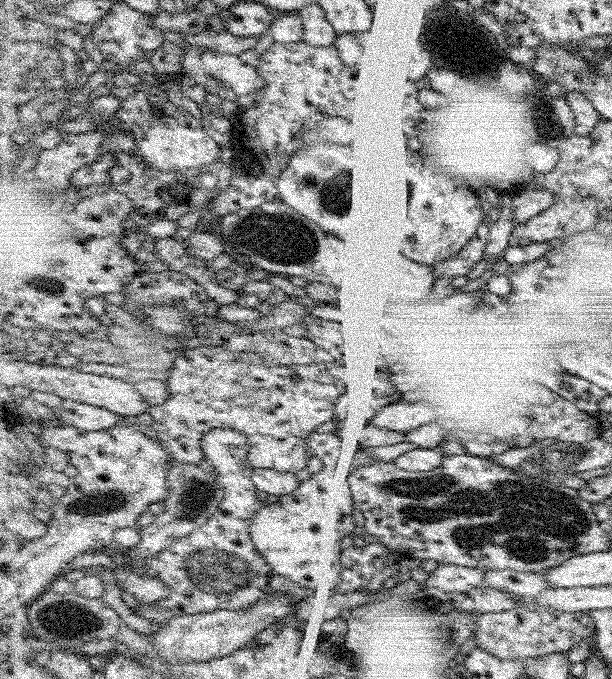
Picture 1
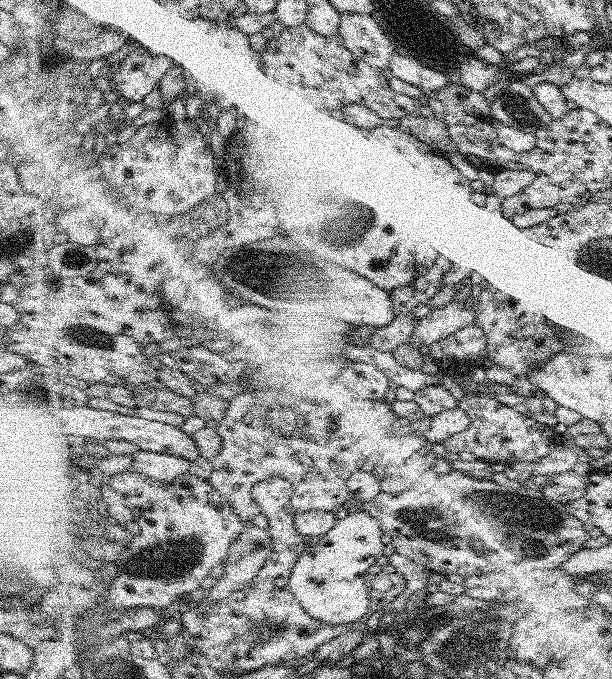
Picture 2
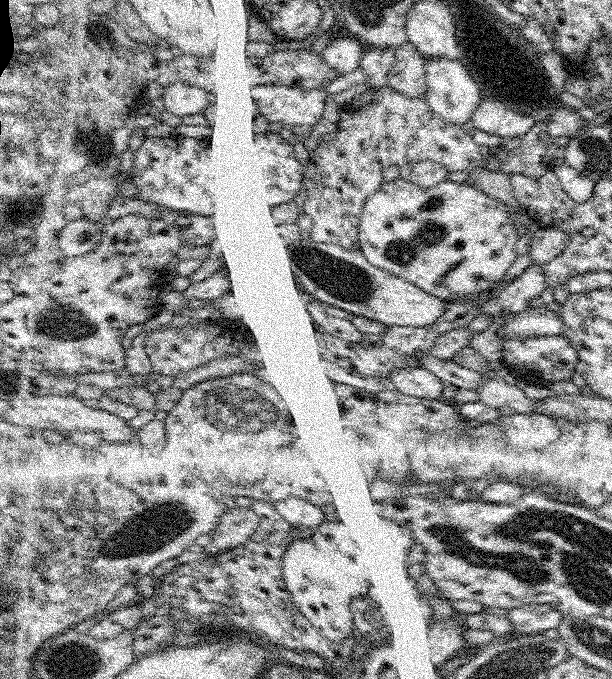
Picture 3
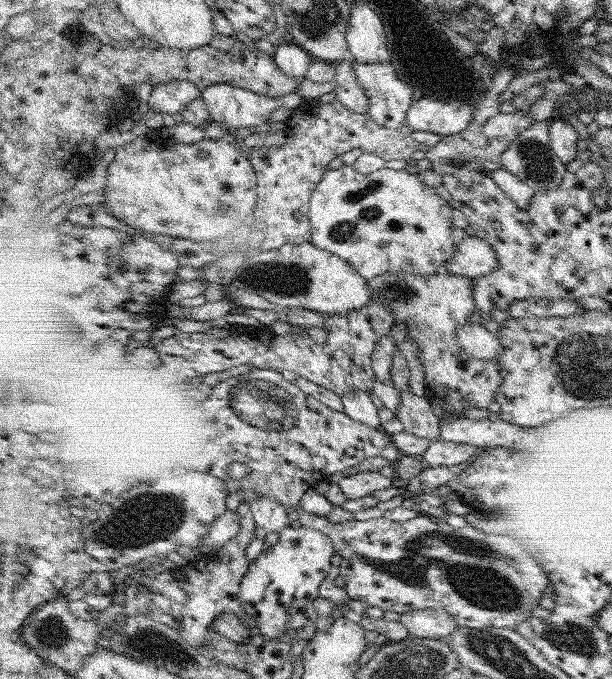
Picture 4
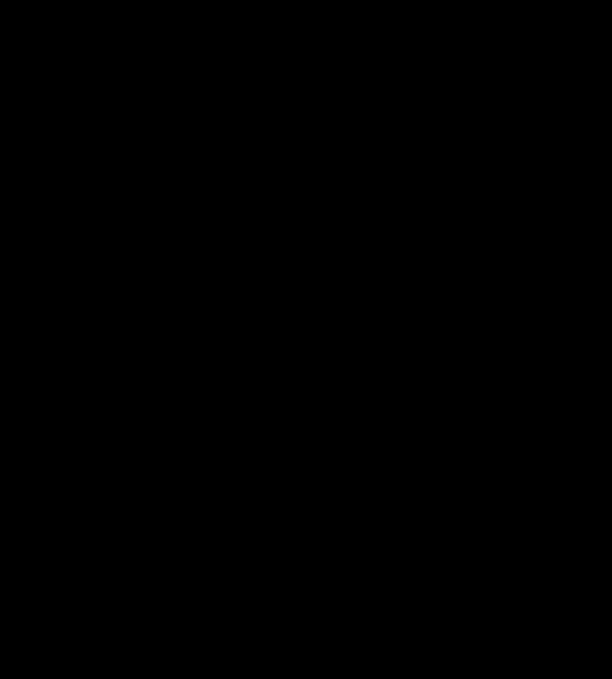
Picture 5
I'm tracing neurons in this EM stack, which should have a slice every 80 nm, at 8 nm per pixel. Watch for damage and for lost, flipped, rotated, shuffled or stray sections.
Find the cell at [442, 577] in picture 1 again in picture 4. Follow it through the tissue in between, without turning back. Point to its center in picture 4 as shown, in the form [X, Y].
[436, 623]

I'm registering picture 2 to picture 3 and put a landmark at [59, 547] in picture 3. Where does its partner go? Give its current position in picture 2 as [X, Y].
[95, 556]

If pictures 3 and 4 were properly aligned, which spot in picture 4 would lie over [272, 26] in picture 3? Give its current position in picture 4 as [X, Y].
[228, 21]

